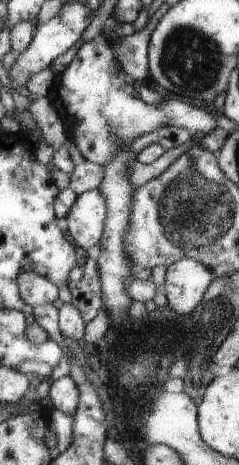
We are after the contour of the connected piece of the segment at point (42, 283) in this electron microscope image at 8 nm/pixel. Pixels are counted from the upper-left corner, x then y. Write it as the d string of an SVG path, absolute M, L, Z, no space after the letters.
M19 270L16 277L18 292L25 304L51 304L57 299L58 287L46 277L31 270Z

